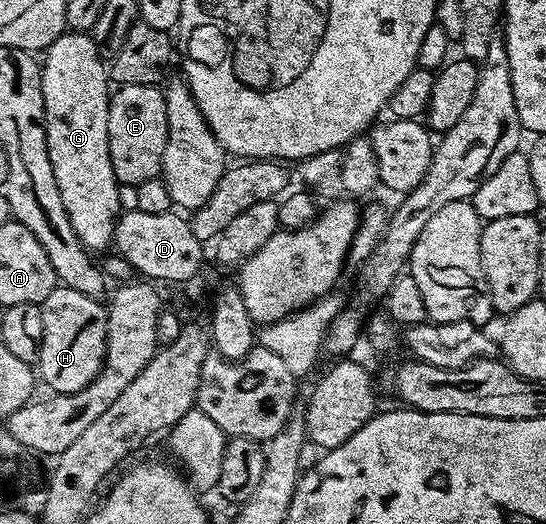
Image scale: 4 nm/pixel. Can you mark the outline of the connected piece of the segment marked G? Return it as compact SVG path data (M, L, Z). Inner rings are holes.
M65 32L53 44L48 46L41 58L41 69L43 71L43 99L45 108L43 109L43 120L47 123L47 151L49 160L53 164L53 176L57 176L57 188L61 192L61 204L65 204L65 212L69 216L69 224L73 224L73 232L81 240L81 244L89 252L103 250L106 246L112 245L115 236L115 225L119 222L121 209L119 207L118 190L120 182L115 179L113 163L110 160L109 140L107 139L107 125L109 124L109 70L105 65L104 59L100 58L99 50L95 46L95 40L87 32Z

